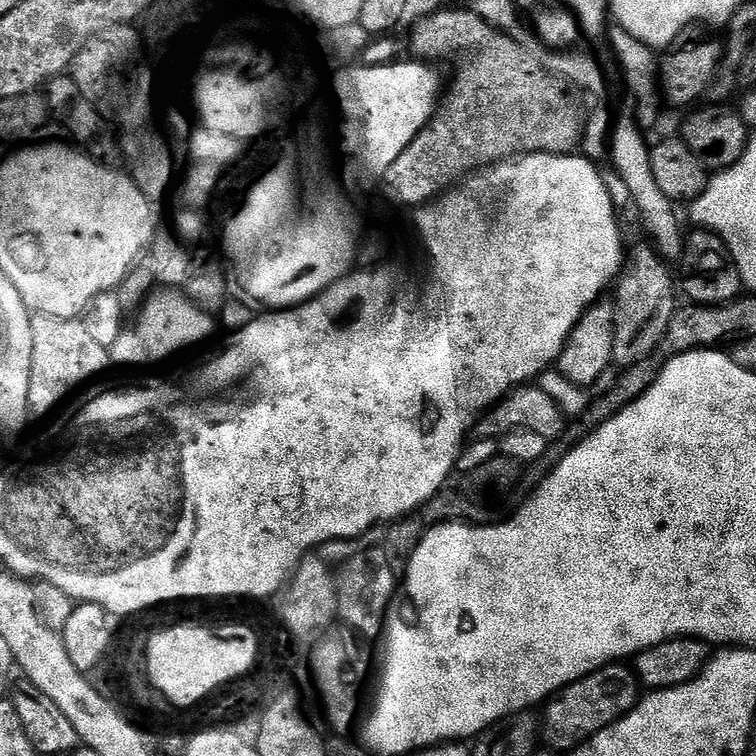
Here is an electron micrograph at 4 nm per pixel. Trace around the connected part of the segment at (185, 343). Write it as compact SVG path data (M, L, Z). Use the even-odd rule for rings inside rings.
M160 290L144 301L144 307L113 342L110 360L116 364L156 364L183 348L200 344L212 332L213 317L188 301L176 290Z

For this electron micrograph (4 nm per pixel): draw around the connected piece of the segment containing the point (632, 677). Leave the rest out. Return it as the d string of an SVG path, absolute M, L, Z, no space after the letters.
M617 662L596 672L589 672L581 680L561 688L547 701L542 716L542 740L556 752L579 749L586 740L591 740L617 720L627 716L636 707L642 696L642 685L633 669Z

